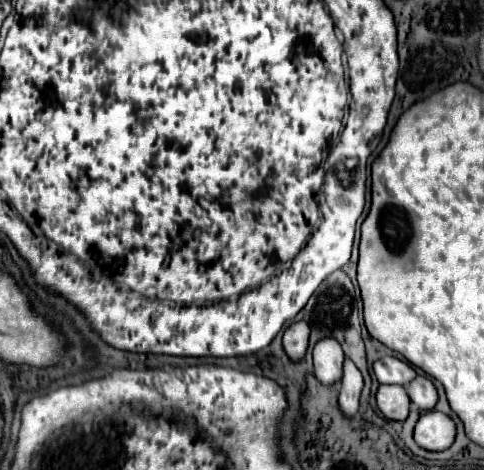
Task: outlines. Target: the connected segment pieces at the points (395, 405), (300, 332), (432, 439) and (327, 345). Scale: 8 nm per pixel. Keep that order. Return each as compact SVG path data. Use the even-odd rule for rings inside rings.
M381 385L377 391L377 407L385 417L405 421L409 415L409 395L401 385Z
M305 321L291 323L283 335L283 347L287 355L293 361L299 361L305 351L307 351L307 341L309 341L309 325Z
M439 411L423 413L415 427L415 441L427 451L447 451L455 443L455 421Z
M325 337L317 341L313 349L313 363L315 363L315 377L321 383L327 383L327 385L337 383L343 375L343 361L345 361L345 355L337 339Z

